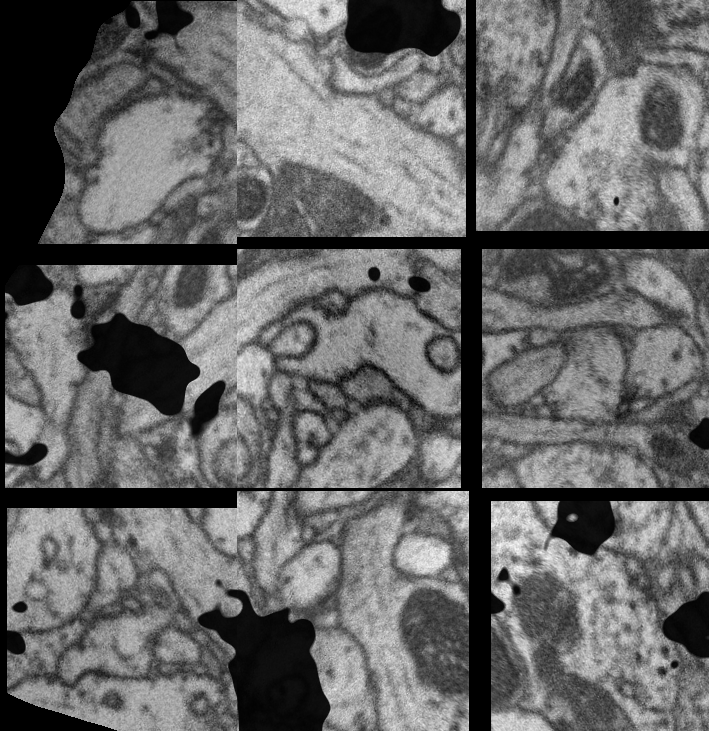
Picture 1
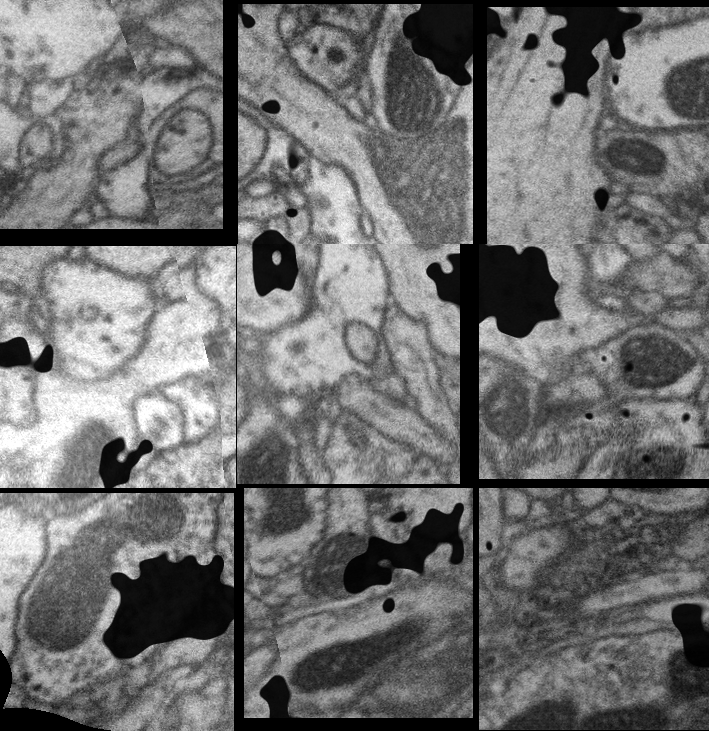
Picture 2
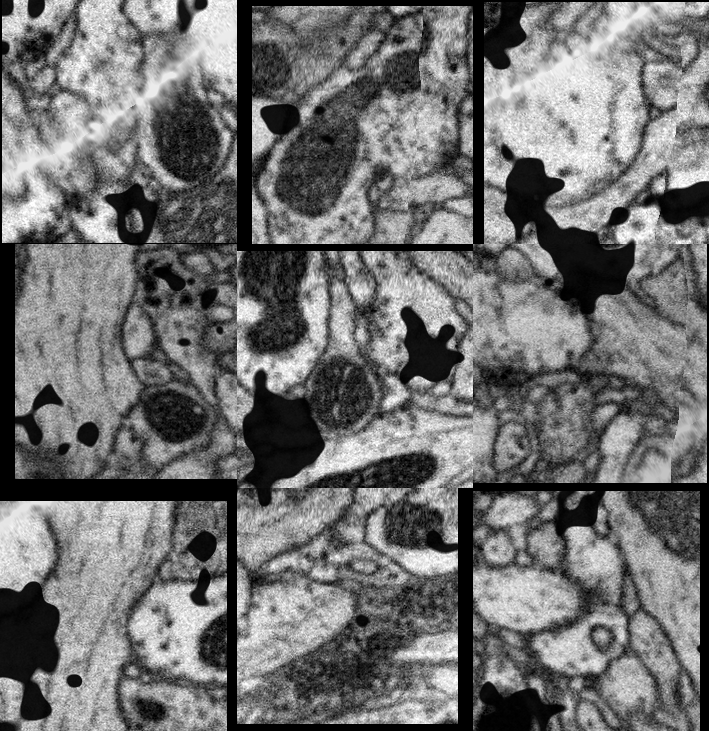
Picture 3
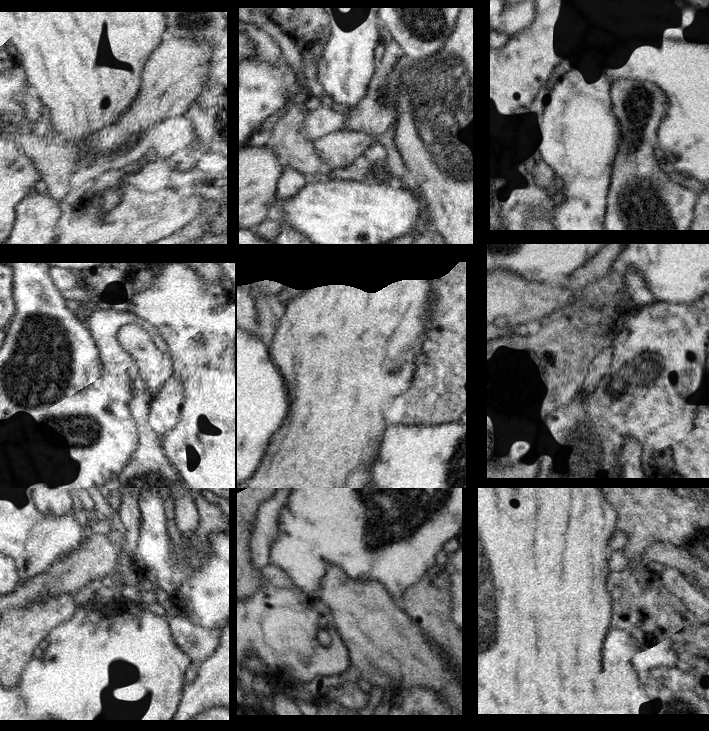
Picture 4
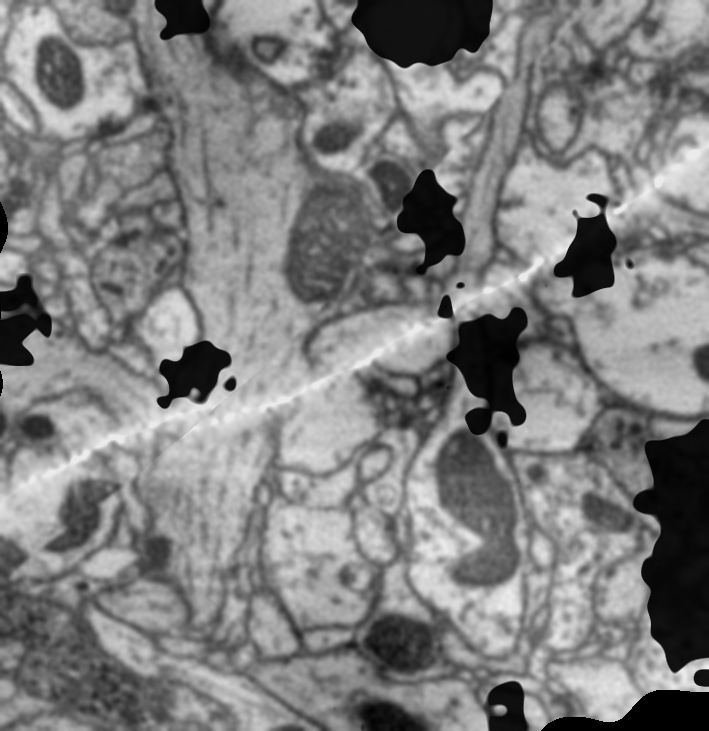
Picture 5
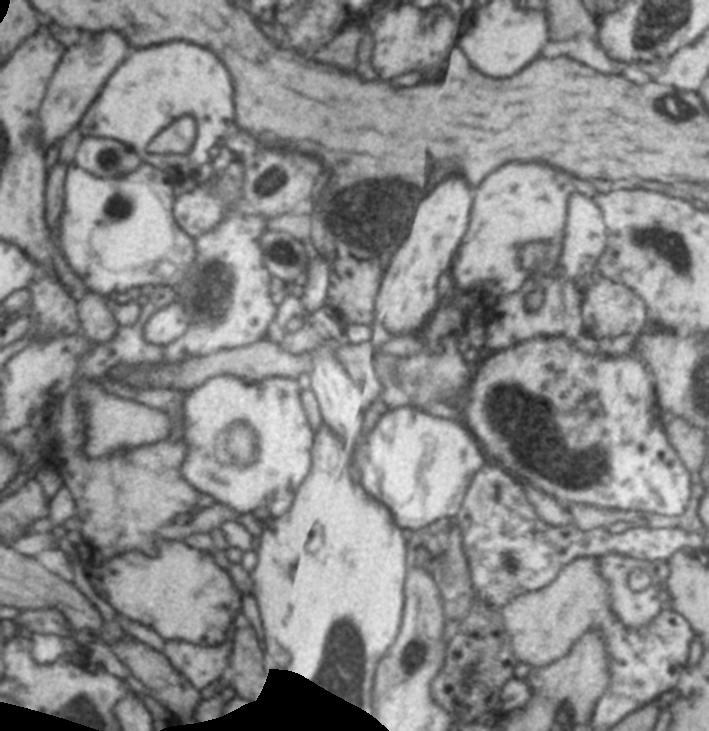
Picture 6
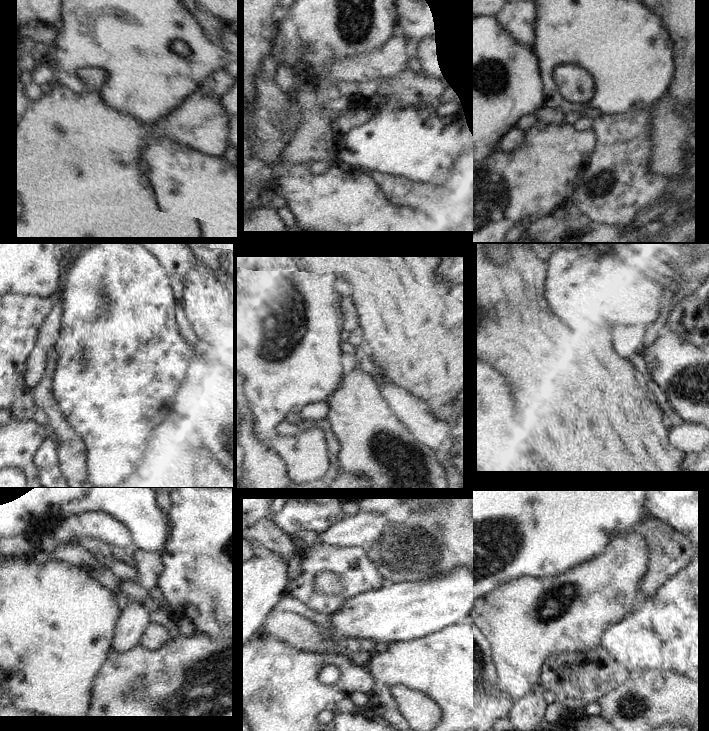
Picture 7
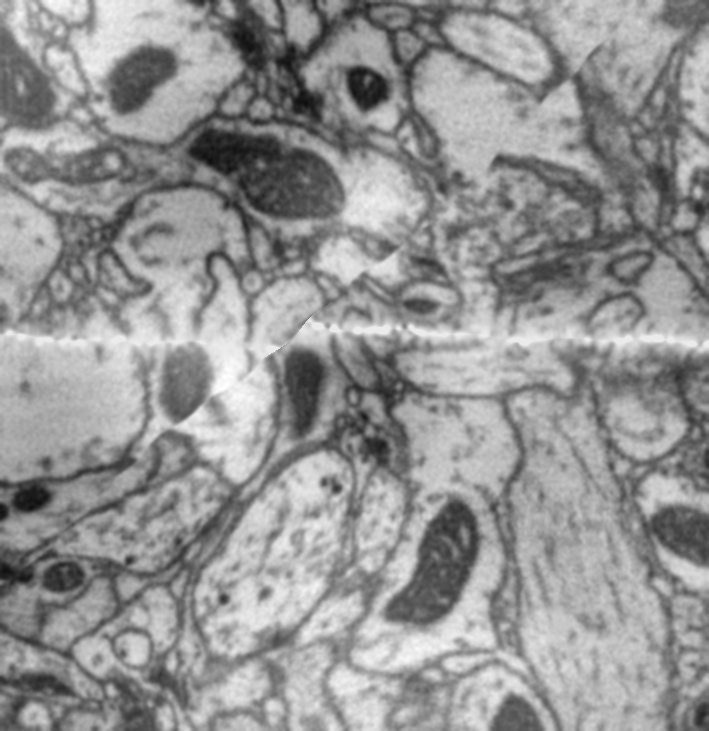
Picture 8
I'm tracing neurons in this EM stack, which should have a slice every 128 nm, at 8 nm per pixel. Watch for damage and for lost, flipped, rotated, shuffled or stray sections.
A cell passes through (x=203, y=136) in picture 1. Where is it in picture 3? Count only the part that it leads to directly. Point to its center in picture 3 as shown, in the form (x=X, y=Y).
(x=6, y=546)

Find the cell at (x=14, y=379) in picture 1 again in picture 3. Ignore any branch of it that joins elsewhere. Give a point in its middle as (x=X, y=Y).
(x=669, y=291)

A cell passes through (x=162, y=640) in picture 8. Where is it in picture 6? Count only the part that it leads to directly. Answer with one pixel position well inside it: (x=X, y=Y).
(x=636, y=608)

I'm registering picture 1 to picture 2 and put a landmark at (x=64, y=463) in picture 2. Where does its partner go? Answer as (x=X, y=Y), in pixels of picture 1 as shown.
(x=443, y=654)

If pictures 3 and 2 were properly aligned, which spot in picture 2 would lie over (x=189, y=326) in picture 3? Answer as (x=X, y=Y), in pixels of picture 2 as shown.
(x=672, y=262)

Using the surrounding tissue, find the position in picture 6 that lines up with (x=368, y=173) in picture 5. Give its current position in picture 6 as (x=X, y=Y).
(x=279, y=233)

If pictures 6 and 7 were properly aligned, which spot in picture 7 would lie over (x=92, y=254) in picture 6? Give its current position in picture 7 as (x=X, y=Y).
(x=183, y=560)

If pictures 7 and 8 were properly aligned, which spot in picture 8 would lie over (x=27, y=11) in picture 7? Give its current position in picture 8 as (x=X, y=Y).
(x=89, y=205)

